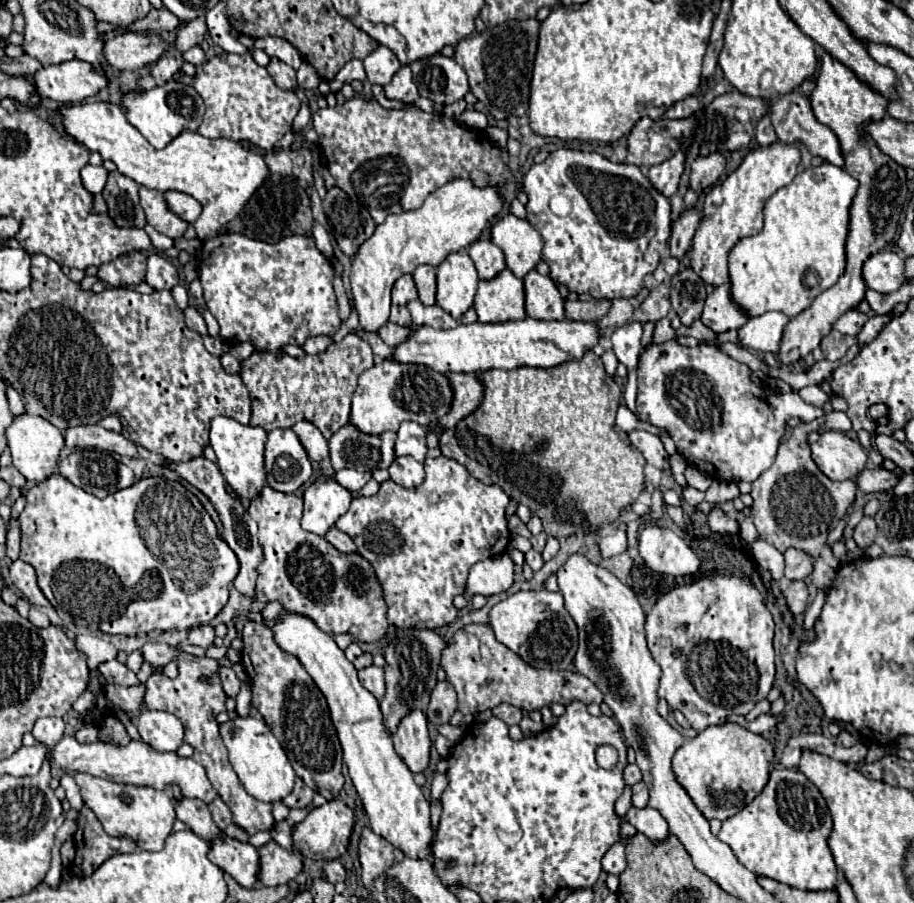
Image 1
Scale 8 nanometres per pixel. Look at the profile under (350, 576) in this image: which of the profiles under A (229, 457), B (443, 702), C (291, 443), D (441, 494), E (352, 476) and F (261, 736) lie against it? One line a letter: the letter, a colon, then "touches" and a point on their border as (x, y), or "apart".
A: touches (259, 493)
B: apart
C: touches (279, 490)
D: touches (379, 584)
E: apart
F: apart

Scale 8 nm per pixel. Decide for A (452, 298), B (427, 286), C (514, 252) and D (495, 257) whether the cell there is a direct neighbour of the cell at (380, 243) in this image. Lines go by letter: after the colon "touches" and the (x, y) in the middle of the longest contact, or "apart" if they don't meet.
A: touches (449, 254)
B: touches (424, 264)
C: touches (495, 219)
D: touches (474, 241)

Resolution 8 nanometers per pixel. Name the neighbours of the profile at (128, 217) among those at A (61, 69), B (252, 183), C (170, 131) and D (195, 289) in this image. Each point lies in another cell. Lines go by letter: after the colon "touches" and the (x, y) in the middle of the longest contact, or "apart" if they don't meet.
A: apart
B: touches (129, 177)
C: apart
D: apart

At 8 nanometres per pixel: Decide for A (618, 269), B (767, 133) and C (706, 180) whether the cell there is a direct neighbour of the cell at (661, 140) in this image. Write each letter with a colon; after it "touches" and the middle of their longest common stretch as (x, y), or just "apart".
A: touches (634, 164)
B: touches (756, 124)
C: touches (710, 153)

